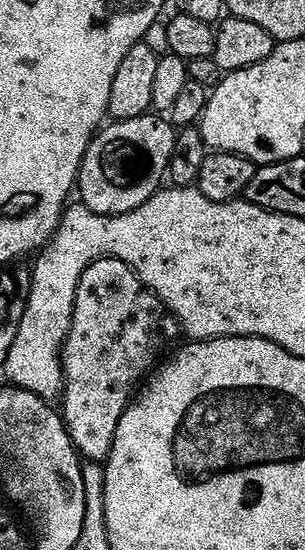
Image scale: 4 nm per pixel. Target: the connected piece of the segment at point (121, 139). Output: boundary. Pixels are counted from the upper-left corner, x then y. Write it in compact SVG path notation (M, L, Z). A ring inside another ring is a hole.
M148 113L110 125L104 126L92 139L81 165L77 188L84 205L95 215L106 217L133 213L145 205L164 186L163 178L168 177L177 155L177 128L167 117Z

